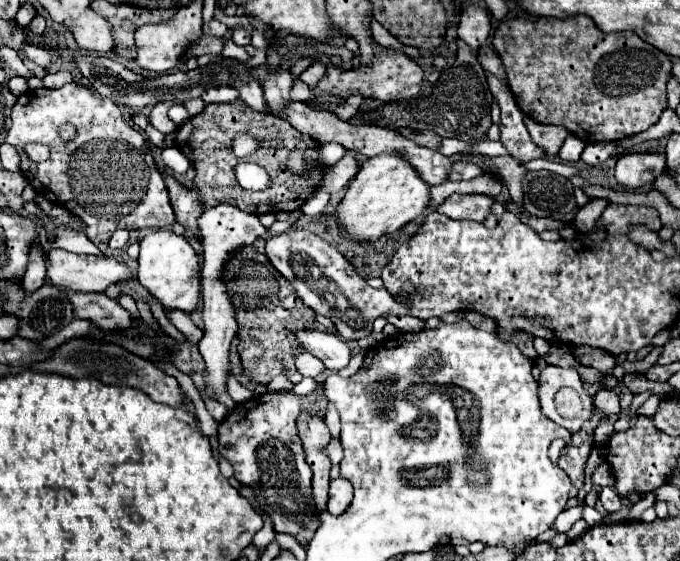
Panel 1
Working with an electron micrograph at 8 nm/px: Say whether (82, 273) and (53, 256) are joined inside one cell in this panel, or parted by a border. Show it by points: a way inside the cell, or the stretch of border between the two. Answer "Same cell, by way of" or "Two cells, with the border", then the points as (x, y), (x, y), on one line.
Same cell, by way of (69, 275)

